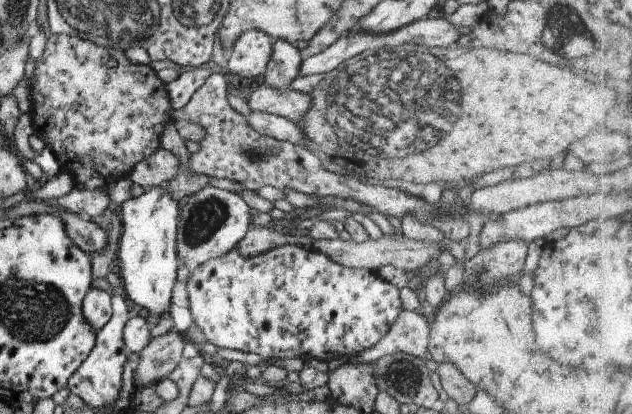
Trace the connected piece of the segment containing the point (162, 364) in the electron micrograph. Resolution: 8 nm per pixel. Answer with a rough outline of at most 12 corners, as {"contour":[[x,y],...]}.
{"contour":[[179,332],[151,337],[132,364],[132,382],[165,379],[182,359]]}

